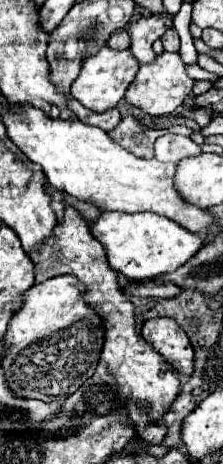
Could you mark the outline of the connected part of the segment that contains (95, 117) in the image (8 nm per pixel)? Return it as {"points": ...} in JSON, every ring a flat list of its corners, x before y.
{"points":[[70,100,70,108,74,108,76,116,84,122,84,124,92,124,92,126,98,126,106,132,110,132,118,122,120,122,120,110,114,108,114,110,106,110,106,112,94,112,94,110,86,110,86,106,82,106,78,100]]}

